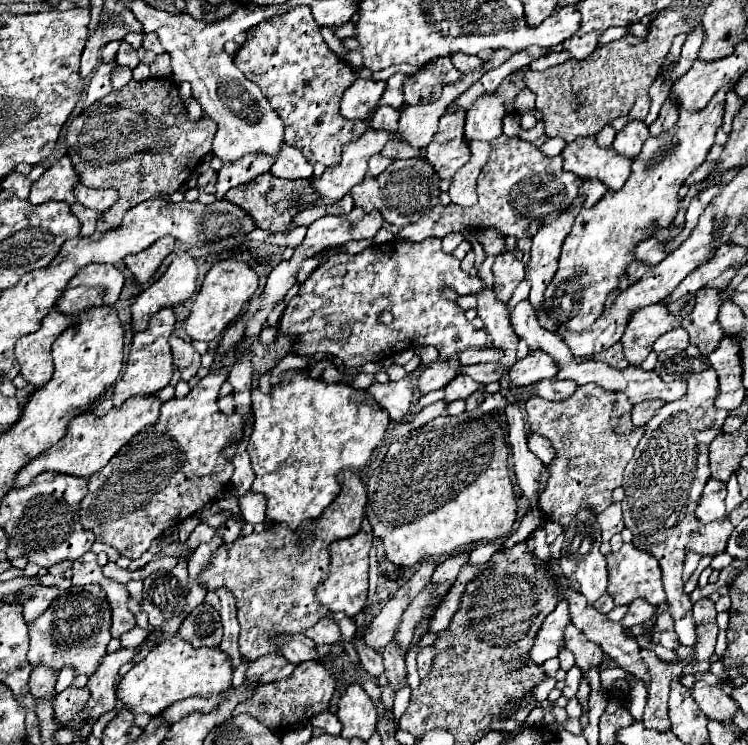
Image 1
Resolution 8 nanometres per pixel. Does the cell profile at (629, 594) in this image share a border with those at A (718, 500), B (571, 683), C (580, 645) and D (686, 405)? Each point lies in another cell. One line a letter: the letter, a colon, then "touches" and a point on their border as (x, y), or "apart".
A: apart
B: apart
C: apart
D: touches (658, 566)

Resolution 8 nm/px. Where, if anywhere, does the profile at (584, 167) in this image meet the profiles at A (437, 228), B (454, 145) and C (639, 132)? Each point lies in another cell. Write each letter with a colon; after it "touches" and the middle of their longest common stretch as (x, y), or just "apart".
A: touches (569, 170)
B: apart
C: touches (621, 154)

